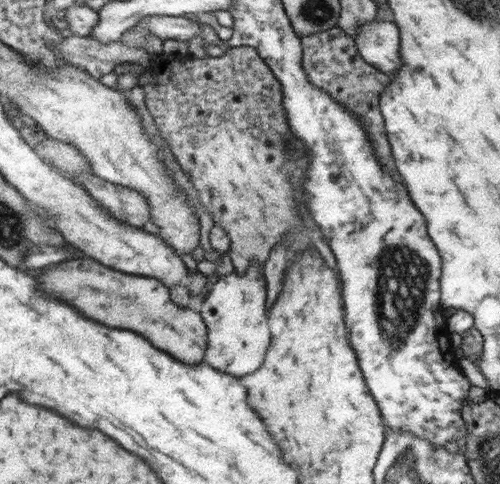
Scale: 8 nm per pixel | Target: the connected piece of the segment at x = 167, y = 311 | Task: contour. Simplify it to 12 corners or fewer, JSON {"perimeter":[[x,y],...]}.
{"perimeter":[[91,257],[36,276],[39,288],[183,364],[208,328],[156,278]]}

